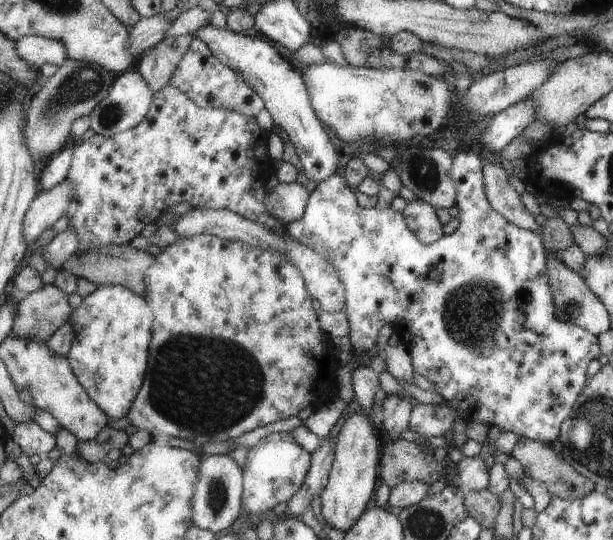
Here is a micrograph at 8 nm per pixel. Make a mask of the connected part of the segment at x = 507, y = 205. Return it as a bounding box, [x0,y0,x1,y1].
[479,153,541,234]

